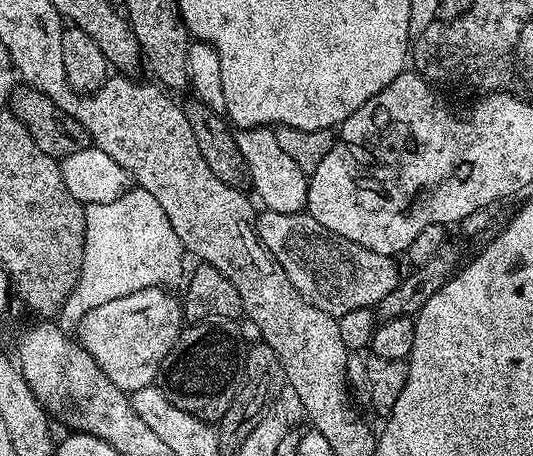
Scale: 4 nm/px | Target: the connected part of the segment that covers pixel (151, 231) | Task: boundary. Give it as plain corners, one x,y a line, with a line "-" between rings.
130,187
125,194
111,203
85,206
85,246
83,247
83,271
79,275
79,283
71,295
61,305
59,321
62,326
76,327
89,311
103,303
111,303
111,299
123,299
123,295
131,295
144,289
160,289
173,287
181,277
181,268
185,265
187,254
181,245
179,235
175,235
175,227
171,227
171,219
159,207
155,195
140,187

